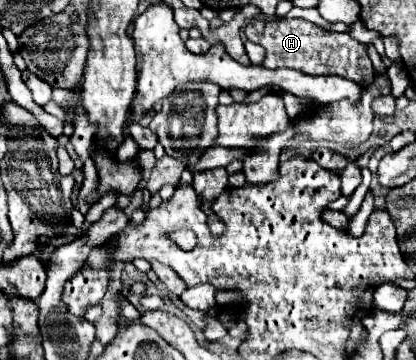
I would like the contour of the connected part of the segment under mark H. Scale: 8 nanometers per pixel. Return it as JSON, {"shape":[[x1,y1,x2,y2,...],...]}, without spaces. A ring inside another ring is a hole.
{"shape":[[251,20,247,24,247,38,255,44,261,44,267,50,267,58,263,62,265,68,295,68,305,74,337,74,341,78,353,80,357,84,371,84,375,80,375,70,365,52,365,46,353,40,349,34,327,32,307,20,277,20,263,22]]}

